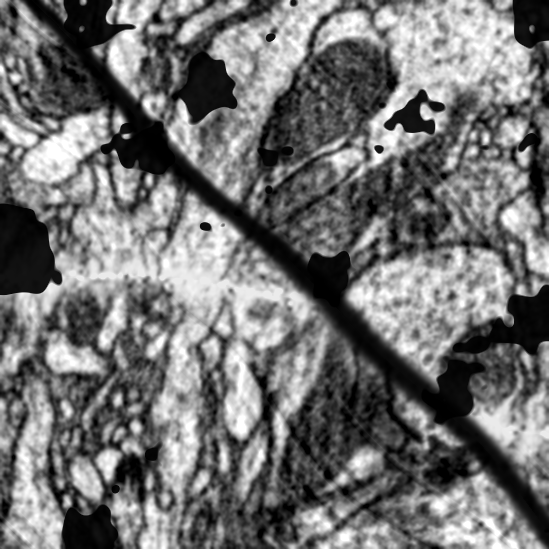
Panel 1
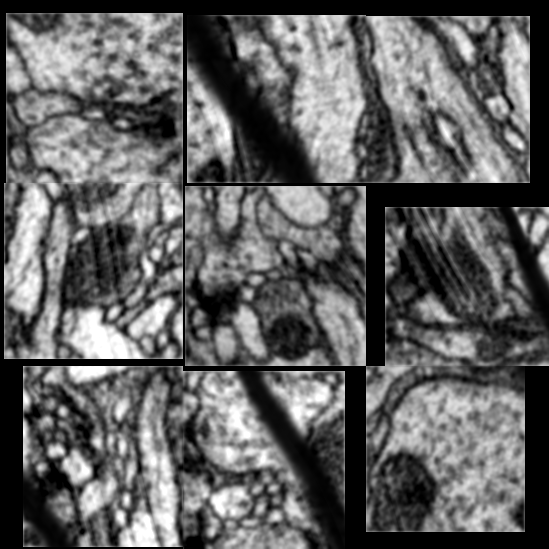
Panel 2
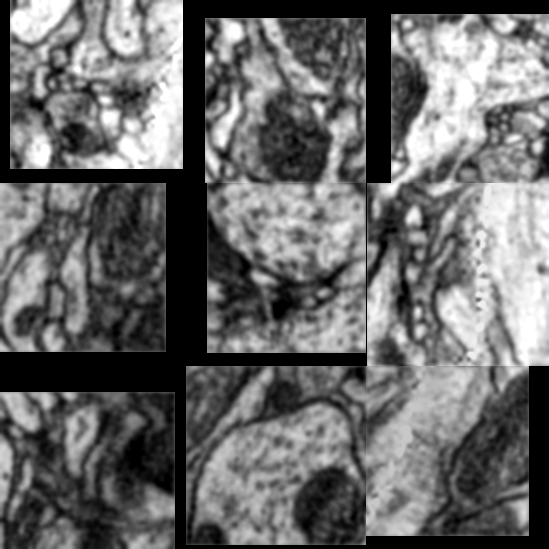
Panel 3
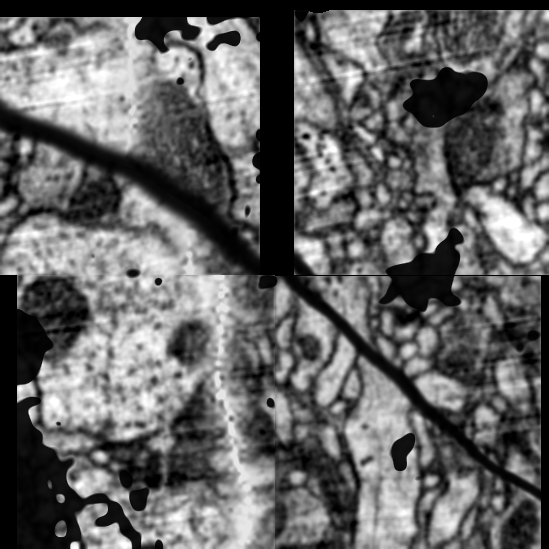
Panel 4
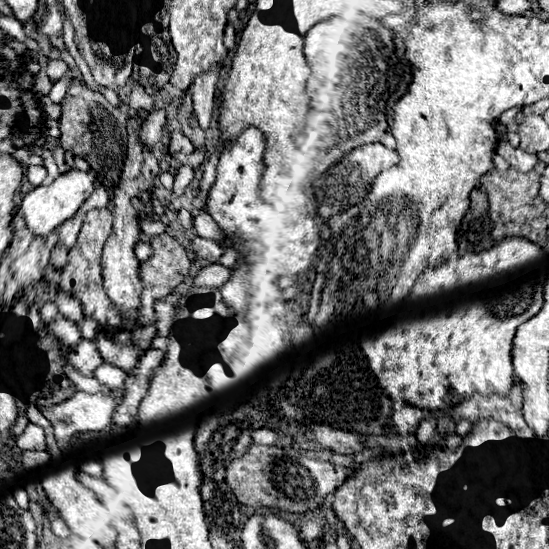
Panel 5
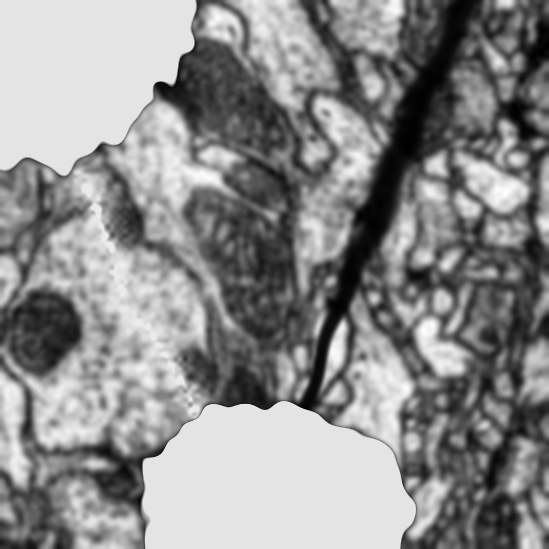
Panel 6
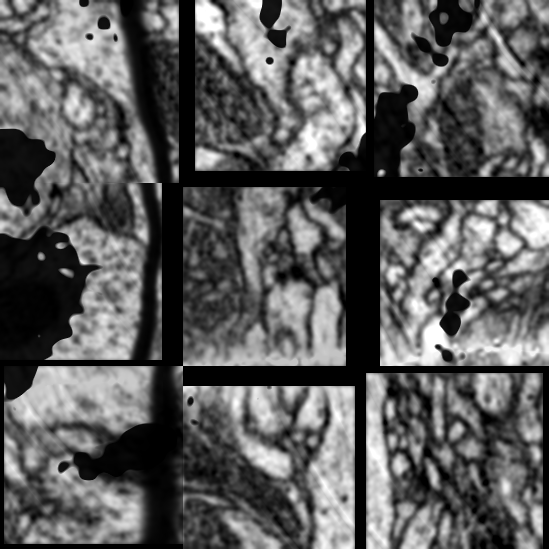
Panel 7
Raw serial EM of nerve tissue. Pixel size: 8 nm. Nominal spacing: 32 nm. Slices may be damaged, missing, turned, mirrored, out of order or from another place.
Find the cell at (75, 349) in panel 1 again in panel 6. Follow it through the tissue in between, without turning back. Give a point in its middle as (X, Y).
(447, 360)

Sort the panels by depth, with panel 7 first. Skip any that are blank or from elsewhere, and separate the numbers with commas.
7, 6, 5, 4, 3, 2, 1

